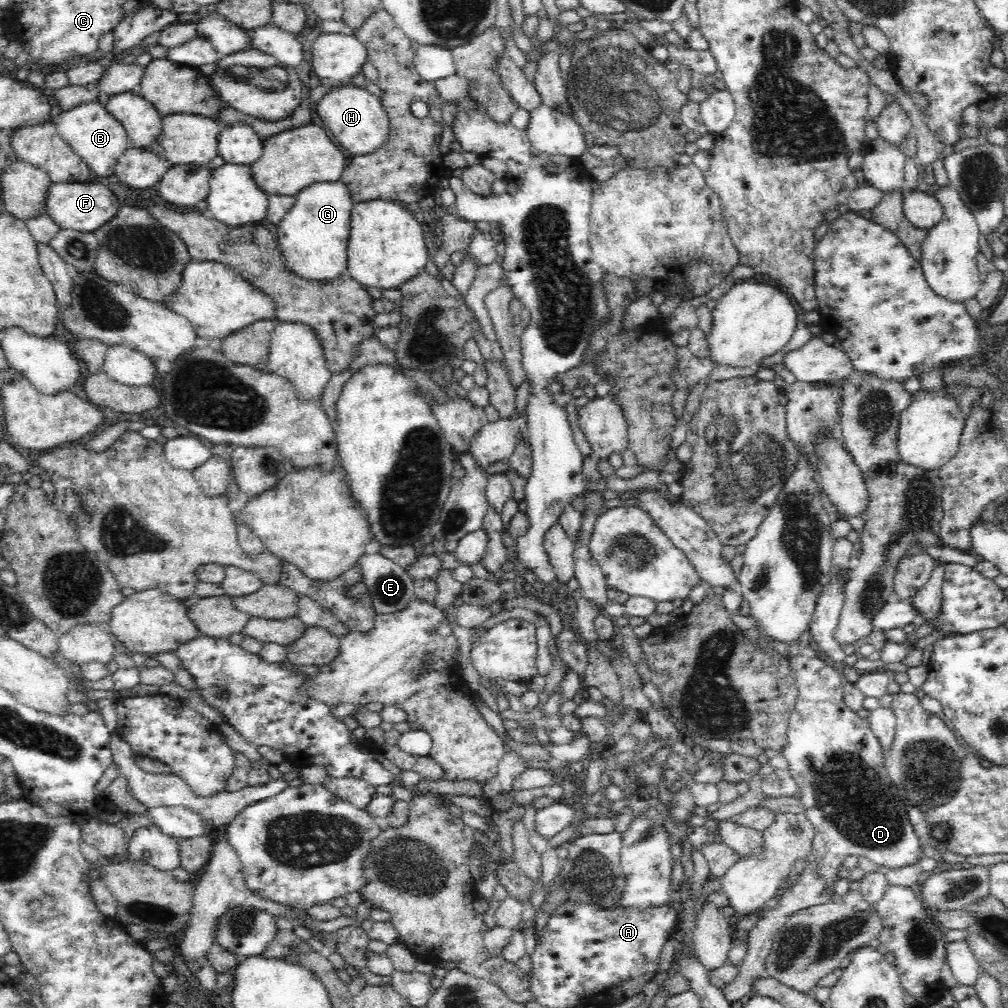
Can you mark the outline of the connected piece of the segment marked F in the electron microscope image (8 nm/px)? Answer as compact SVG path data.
M101 180L92 183L59 182L49 186L45 213L62 230L94 233L94 230L114 220L120 208L118 197L106 182L105 184Z

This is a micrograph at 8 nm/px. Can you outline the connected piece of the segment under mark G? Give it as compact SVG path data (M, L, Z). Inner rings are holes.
M342 181L317 182L302 189L294 207L277 225L276 245L288 273L304 281L332 282L346 274L351 211L355 204Z

